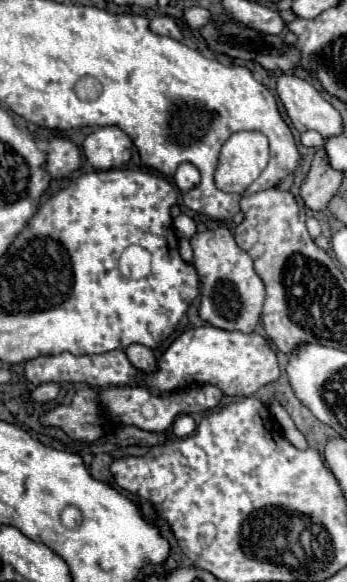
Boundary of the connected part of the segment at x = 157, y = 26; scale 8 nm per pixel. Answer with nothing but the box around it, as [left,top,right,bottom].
[151,16,183,40]

